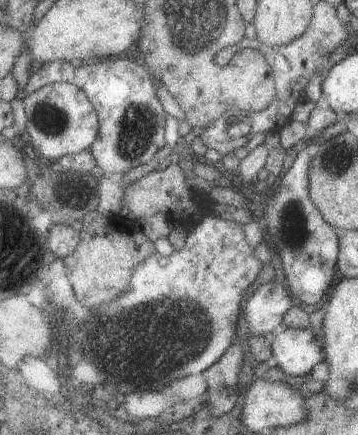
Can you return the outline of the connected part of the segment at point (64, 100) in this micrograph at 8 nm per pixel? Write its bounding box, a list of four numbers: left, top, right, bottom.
[24,82,99,161]

